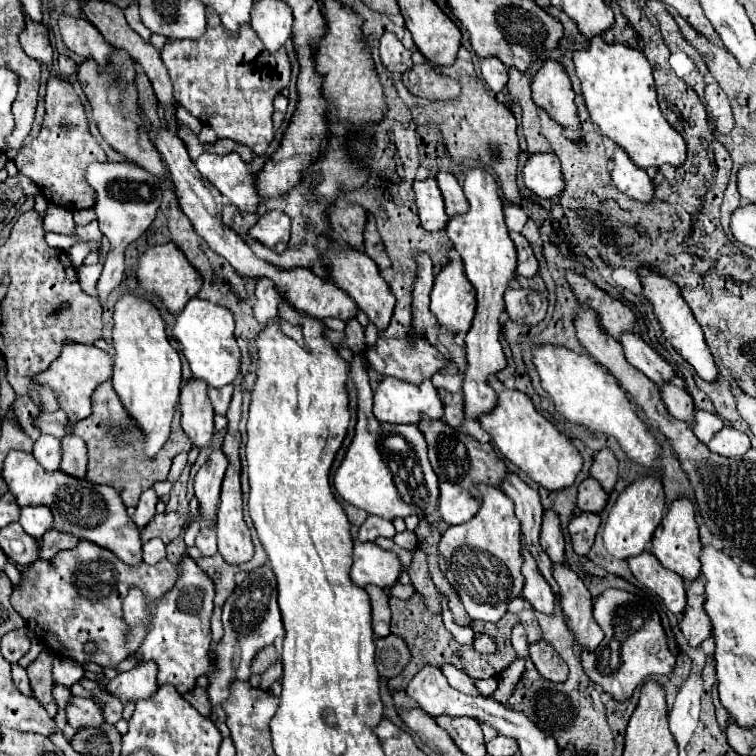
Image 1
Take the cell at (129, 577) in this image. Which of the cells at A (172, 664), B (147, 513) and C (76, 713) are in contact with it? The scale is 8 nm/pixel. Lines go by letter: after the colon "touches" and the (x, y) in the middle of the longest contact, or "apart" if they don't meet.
A: touches (148, 602)
B: apart
C: apart

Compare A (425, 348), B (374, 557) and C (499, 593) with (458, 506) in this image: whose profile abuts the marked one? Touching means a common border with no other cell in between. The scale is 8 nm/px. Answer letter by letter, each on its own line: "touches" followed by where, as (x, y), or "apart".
A: apart
B: apart
C: touches (469, 518)

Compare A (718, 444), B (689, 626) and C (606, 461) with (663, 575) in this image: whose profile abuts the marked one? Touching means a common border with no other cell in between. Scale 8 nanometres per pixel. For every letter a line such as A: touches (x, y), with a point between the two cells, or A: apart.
A: apart
B: touches (685, 600)
C: apart

